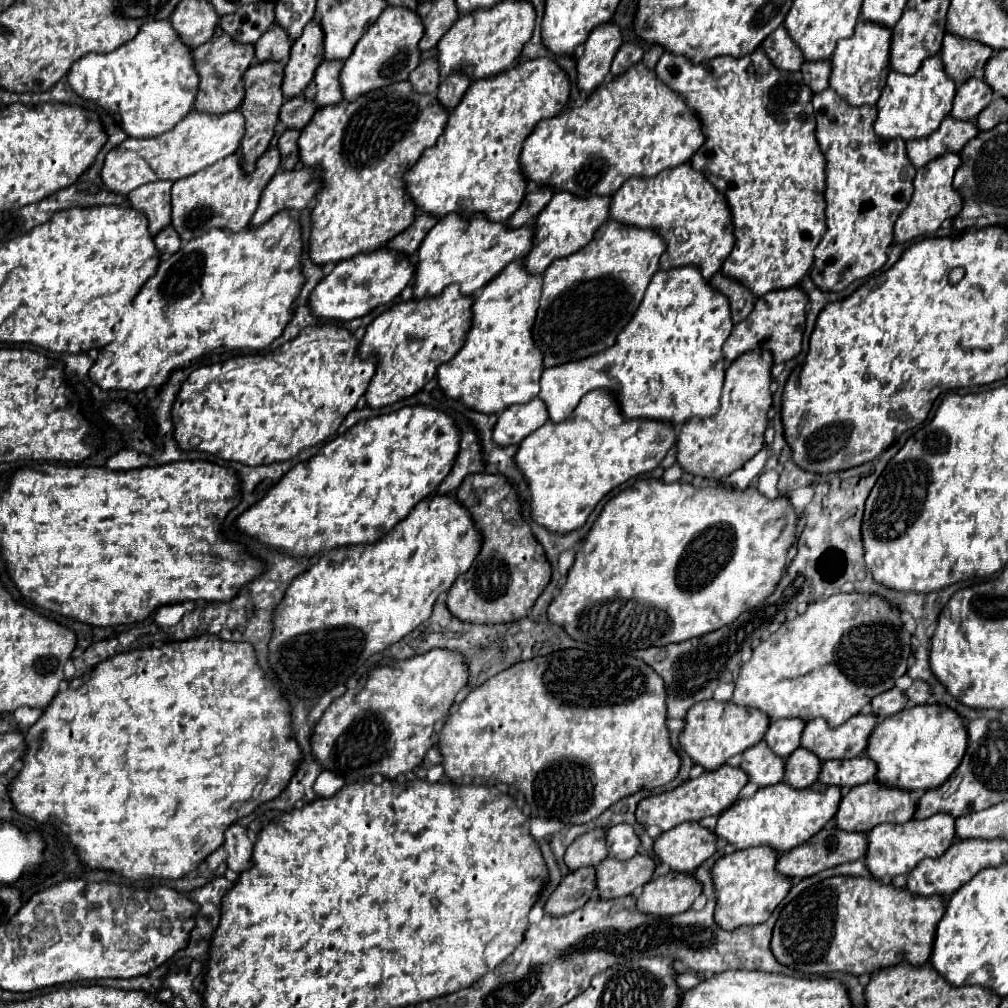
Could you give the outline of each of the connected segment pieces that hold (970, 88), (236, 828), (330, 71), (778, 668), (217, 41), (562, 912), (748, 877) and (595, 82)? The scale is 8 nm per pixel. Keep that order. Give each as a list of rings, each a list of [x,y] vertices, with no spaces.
[[[970,78],[968,82],[964,82],[964,84],[956,90],[950,116],[956,118],[956,120],[972,122],[972,120],[976,120],[976,116],[990,104],[990,100],[992,100],[990,86],[988,86],[984,80]]]
[[[232,824],[224,834],[222,848],[228,854],[226,864],[230,864],[230,870],[242,872],[246,866],[250,866],[250,852],[252,852],[252,840],[246,834],[246,828],[240,824]]]
[[[320,64],[310,86],[304,90],[304,98],[312,100],[318,108],[342,102],[338,88],[338,64]]]
[[[834,594],[822,602],[808,604],[806,612],[794,620],[784,622],[768,640],[760,642],[752,650],[752,658],[742,664],[732,694],[734,704],[756,708],[768,714],[770,720],[778,718],[824,718],[830,728],[844,724],[850,716],[858,714],[874,696],[890,690],[908,668],[908,656],[912,656],[910,632],[902,628],[900,614],[890,610],[890,604],[878,596],[864,600],[862,594]]]
[[[218,26],[214,30],[214,36],[208,42],[204,42],[202,46],[192,50],[192,60],[194,60],[194,68],[200,76],[194,110],[206,112],[206,114],[212,114],[212,116],[236,110],[244,100],[242,74],[246,72],[246,68],[254,60],[254,46],[242,48],[242,44],[230,42],[230,36],[226,36],[226,32],[222,32],[222,28]]]
[[[594,868],[570,872],[546,900],[544,912],[550,916],[566,916],[582,908],[594,892]]]
[[[744,848],[742,852],[730,852],[720,856],[710,874],[716,890],[716,910],[714,920],[722,930],[736,930],[748,924],[762,924],[768,920],[772,910],[786,898],[790,882],[786,876],[774,872],[776,856],[770,848]]]
[[[602,24],[588,36],[584,54],[576,64],[576,84],[580,92],[590,96],[606,80],[620,44],[622,36],[614,24]]]

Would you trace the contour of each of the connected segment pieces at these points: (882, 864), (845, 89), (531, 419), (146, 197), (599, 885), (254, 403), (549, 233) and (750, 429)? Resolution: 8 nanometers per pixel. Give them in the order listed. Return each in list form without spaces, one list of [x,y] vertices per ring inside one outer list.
[[[932,816],[930,820],[910,820],[906,824],[878,824],[868,832],[868,848],[864,854],[866,868],[876,880],[890,880],[908,874],[920,860],[938,858],[954,840],[954,818]]]
[[[856,24],[854,36],[840,40],[838,48],[832,56],[832,74],[830,88],[836,90],[840,98],[844,98],[850,106],[874,106],[890,72],[890,30],[878,28],[878,24]]]
[[[538,398],[522,406],[510,406],[498,416],[498,422],[492,430],[492,440],[498,446],[520,444],[546,420],[548,420],[546,408],[542,408],[542,400]]]
[[[146,184],[128,196],[130,206],[148,218],[152,236],[170,224],[170,188],[172,184]]]
[[[636,854],[628,862],[616,862],[612,856],[596,866],[596,890],[600,900],[614,900],[630,896],[642,888],[654,872],[654,860],[644,854]]]
[[[308,326],[302,336],[278,346],[272,354],[234,356],[194,370],[182,384],[172,406],[174,440],[182,450],[220,454],[222,460],[246,466],[274,464],[298,456],[302,450],[334,436],[346,414],[366,392],[376,372],[376,360],[360,360],[356,356],[356,346],[358,340],[354,340],[342,326]]]
[[[554,192],[552,200],[544,206],[544,210],[538,214],[534,222],[534,240],[532,250],[524,258],[524,268],[530,274],[542,274],[554,260],[566,258],[578,248],[584,248],[598,226],[602,226],[608,220],[608,196],[590,196],[590,198],[574,198],[570,192]]]
[[[766,350],[746,352],[736,358],[728,370],[720,396],[720,410],[710,420],[690,420],[678,432],[676,462],[684,472],[706,480],[722,480],[742,468],[764,446],[764,430],[768,424],[766,412],[772,404],[770,394],[772,356]]]

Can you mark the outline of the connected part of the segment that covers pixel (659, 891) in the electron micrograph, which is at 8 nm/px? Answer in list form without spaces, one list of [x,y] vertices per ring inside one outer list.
[[[670,872],[652,878],[636,898],[636,908],[652,916],[676,916],[686,912],[700,896],[702,884],[688,874]]]

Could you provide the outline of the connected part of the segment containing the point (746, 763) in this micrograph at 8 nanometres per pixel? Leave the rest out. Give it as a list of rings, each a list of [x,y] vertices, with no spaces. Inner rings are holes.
[[[762,742],[742,754],[740,768],[748,774],[750,782],[762,788],[778,784],[784,778],[784,760],[772,756],[772,752]]]

